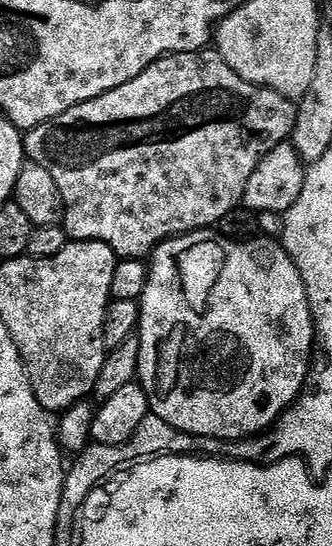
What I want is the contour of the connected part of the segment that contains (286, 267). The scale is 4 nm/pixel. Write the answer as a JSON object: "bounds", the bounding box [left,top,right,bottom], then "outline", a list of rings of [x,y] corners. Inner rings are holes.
{"bounds":[136,230,316,442],"outline":[[[199,230],[188,232],[184,236],[173,236],[172,239],[158,245],[149,257],[148,267],[150,277],[140,301],[142,313],[136,333],[140,342],[136,380],[148,394],[151,413],[164,418],[164,422],[168,422],[168,426],[172,426],[184,434],[227,442],[248,440],[261,436],[263,432],[273,428],[274,423],[282,419],[286,409],[302,395],[307,387],[312,371],[312,357],[316,352],[314,315],[308,302],[308,290],[304,286],[304,278],[294,259],[274,238],[234,240],[222,236],[217,230]]]}

